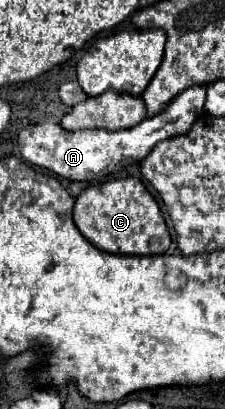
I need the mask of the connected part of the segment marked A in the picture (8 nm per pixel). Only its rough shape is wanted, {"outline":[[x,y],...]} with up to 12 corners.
{"outline":[[206,86],[126,130],[62,130],[18,134],[22,158],[62,178],[100,182],[186,134]]}

